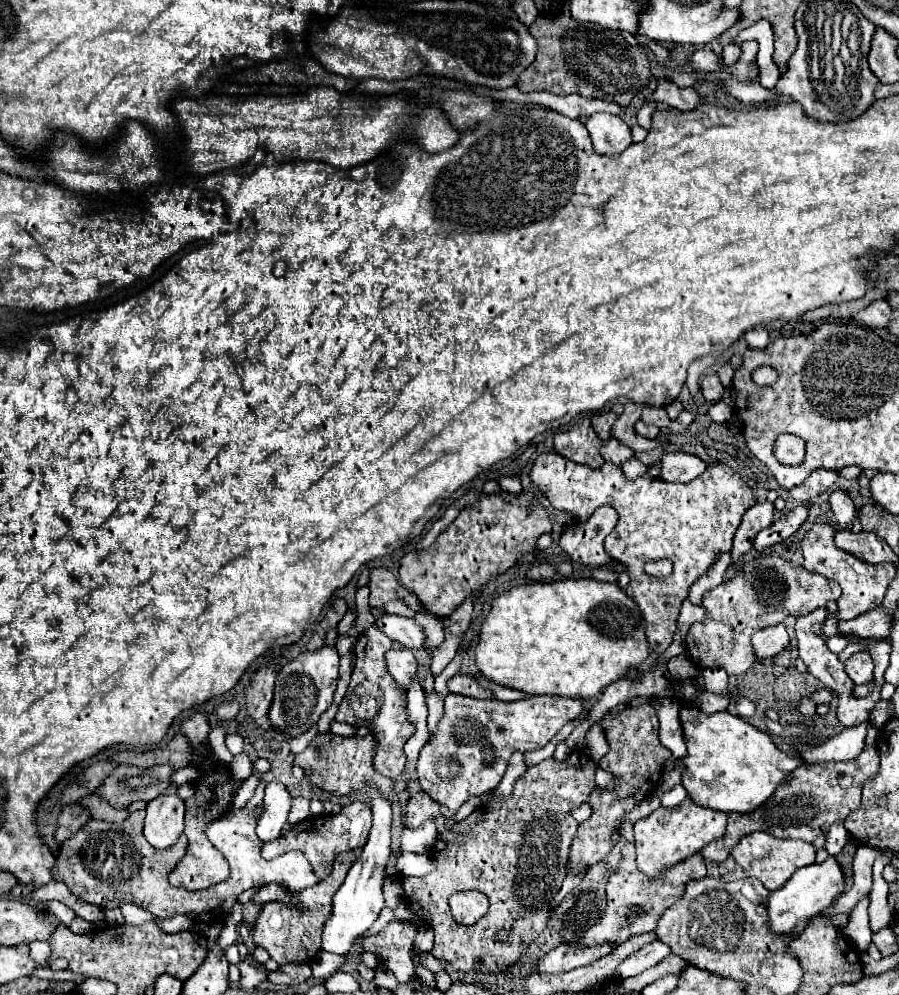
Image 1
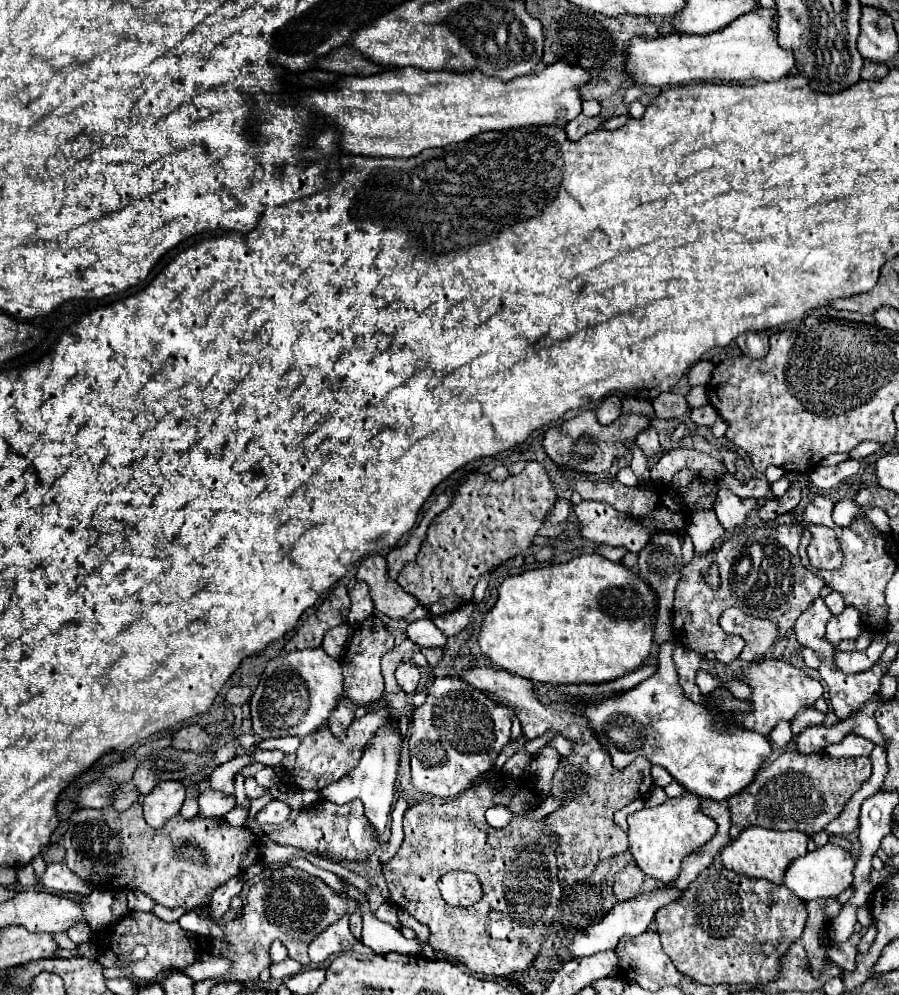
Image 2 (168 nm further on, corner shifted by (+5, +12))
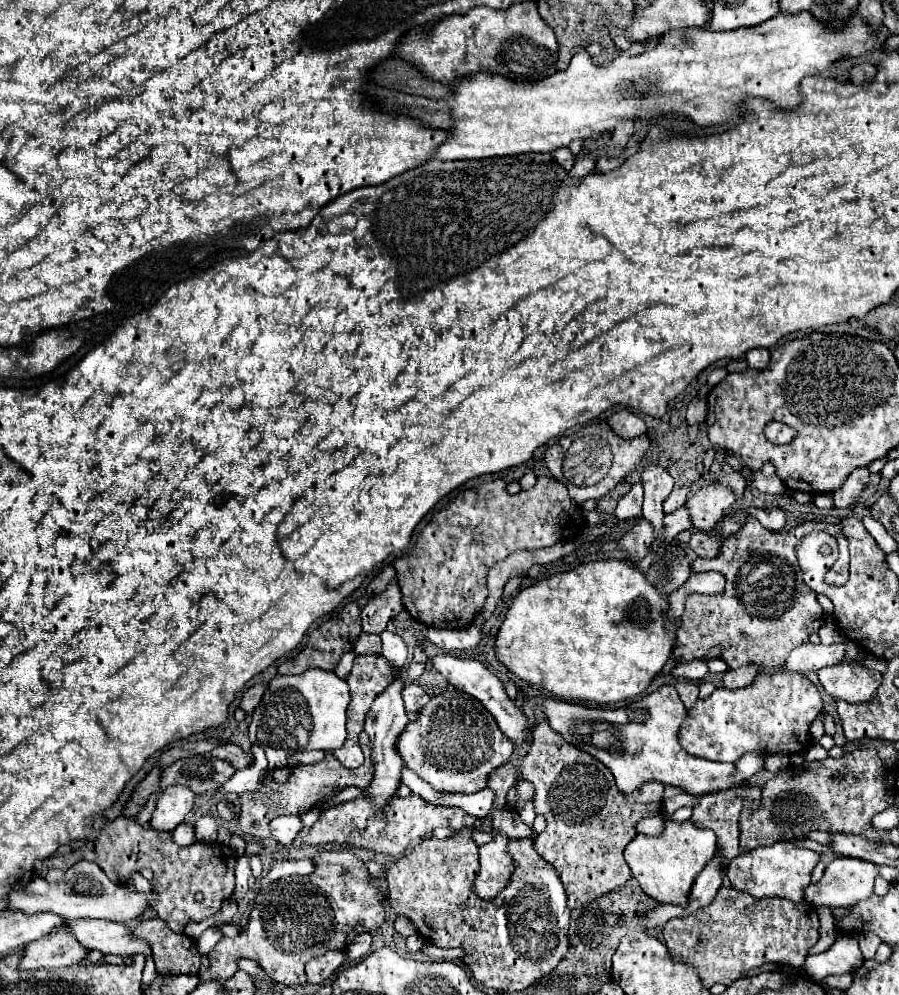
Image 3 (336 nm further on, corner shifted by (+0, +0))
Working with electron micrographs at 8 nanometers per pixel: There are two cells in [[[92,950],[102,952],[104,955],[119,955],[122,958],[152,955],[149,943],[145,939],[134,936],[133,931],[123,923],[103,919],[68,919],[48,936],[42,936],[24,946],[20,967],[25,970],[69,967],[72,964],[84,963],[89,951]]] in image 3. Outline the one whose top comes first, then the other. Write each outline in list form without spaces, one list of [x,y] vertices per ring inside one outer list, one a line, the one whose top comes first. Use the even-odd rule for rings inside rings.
[[[68,919],[65,923],[88,950],[97,950],[104,955],[151,956],[152,949],[145,939],[134,936],[123,923],[103,919]]]
[[[64,922],[48,936],[24,946],[20,967],[25,970],[69,967],[84,963],[89,951],[77,941],[72,928]]]

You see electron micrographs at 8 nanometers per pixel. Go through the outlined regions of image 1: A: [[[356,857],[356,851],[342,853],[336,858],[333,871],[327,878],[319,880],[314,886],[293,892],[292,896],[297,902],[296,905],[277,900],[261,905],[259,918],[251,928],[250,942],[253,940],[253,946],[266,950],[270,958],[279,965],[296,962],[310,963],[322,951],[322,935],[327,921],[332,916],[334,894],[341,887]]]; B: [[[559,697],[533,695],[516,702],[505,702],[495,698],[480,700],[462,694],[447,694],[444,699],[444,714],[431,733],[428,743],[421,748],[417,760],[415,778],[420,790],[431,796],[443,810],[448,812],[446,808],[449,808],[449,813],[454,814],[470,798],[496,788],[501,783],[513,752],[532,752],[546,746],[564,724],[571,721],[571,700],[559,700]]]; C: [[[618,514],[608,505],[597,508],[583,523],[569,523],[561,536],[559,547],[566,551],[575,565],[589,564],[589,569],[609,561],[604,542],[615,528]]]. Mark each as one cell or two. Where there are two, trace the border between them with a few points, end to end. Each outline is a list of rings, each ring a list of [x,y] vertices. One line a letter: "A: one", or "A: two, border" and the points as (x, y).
A: one
B: one
C: one

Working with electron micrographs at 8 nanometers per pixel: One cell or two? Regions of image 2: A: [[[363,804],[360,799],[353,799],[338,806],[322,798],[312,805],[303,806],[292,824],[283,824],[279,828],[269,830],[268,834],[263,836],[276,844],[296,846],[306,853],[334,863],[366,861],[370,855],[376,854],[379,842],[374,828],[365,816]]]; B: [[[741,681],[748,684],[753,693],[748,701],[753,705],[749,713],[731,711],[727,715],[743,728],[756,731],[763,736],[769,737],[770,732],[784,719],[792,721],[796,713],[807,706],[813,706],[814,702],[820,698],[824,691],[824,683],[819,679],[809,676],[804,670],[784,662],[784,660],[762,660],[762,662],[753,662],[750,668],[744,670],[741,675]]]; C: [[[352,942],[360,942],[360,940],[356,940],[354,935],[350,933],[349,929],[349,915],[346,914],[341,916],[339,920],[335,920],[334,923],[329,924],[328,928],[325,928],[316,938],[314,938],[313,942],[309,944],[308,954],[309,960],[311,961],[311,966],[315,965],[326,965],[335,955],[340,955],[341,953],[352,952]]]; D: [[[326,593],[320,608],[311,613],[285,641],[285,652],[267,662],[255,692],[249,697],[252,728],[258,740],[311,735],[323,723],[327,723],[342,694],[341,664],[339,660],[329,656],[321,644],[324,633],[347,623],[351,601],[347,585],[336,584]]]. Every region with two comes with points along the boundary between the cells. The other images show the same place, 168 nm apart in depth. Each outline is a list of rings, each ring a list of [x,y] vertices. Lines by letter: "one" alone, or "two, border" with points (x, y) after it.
A: one
B: one
C: one
D: two, border (320, 647), (302, 650), (285, 652)

